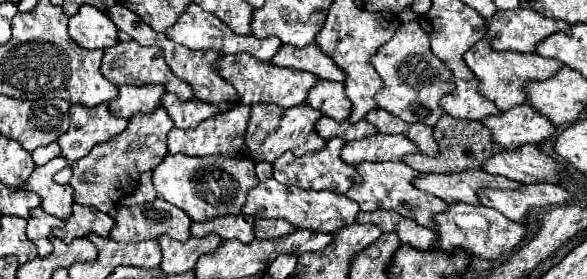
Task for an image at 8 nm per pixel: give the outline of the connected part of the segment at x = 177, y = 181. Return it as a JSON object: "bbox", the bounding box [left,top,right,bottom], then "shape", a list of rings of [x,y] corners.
{"bbox":[152,155,258,221],"shape":[[[166,155],[158,167],[154,167],[152,183],[158,197],[186,211],[194,221],[206,221],[222,215],[238,215],[246,201],[246,191],[258,183],[252,159],[236,157],[190,157],[190,155]]]}

